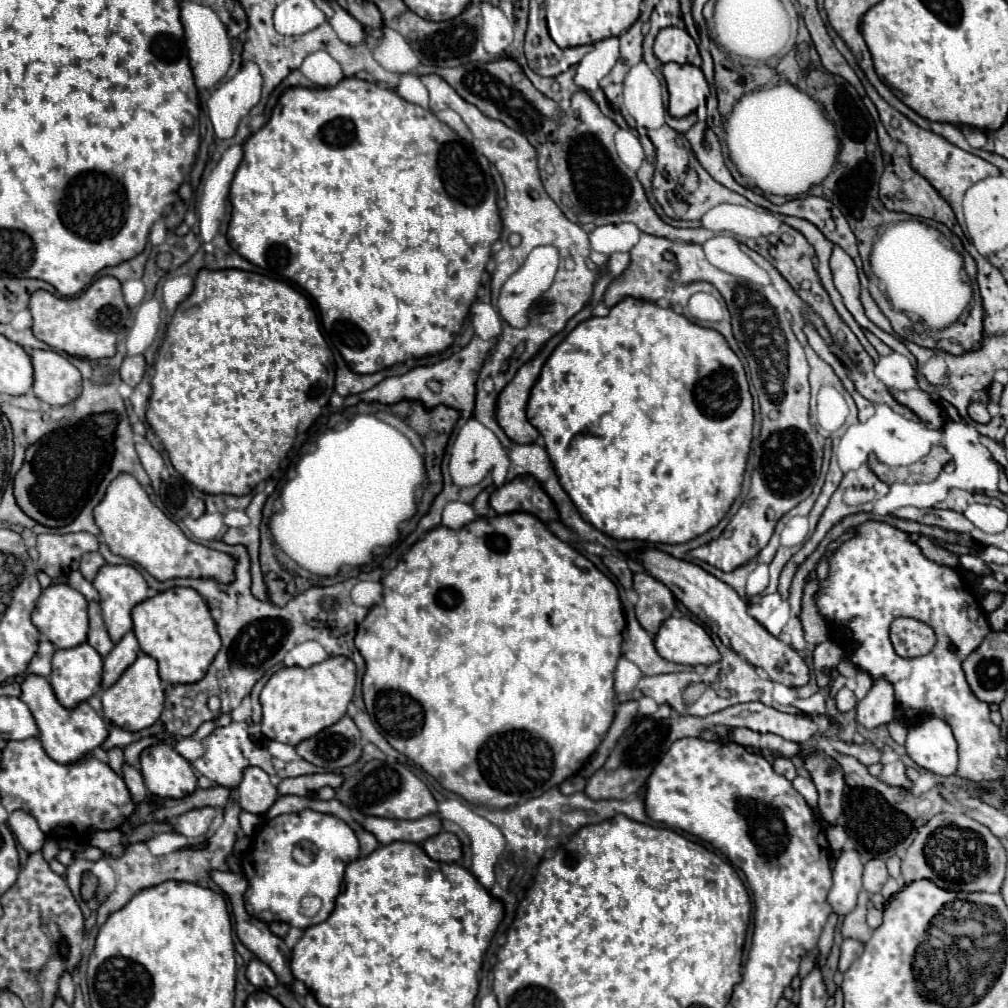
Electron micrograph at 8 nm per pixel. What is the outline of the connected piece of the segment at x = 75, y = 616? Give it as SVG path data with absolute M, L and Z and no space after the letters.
M55 583L55 585L43 589L31 621L39 629L39 633L45 635L55 645L55 649L77 647L77 643L85 643L85 639L87 639L87 629L89 629L87 601L79 591L75 591L67 583Z

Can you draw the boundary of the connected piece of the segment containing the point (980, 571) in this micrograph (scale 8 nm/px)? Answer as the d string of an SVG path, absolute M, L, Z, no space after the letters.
M961 555L961 567L963 569L967 569L967 571L973 571L973 573L977 573L977 575L991 575L993 571L989 569L989 565L981 559L981 557L977 557L977 555Z

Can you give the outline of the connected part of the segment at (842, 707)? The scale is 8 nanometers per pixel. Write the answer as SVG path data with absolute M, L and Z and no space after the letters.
M843 687L843 689L839 689L839 693L835 695L835 703L837 703L837 709L839 709L841 713L847 713L847 711L855 709L857 699L855 699L855 695L853 695L851 689Z

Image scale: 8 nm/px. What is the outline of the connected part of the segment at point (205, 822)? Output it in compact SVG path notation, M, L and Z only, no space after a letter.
M213 807L193 809L193 811L187 811L185 815L179 815L173 821L173 831L179 835L185 835L189 839L201 839L207 833L213 819L215 819Z

